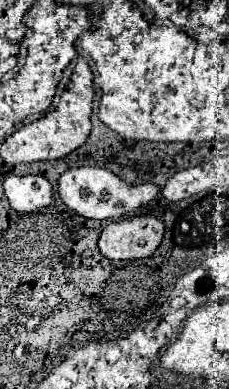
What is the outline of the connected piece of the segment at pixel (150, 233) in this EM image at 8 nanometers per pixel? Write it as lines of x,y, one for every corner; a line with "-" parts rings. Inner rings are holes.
135,216
111,222
99,236
99,250
109,260
149,258
163,240
163,220

